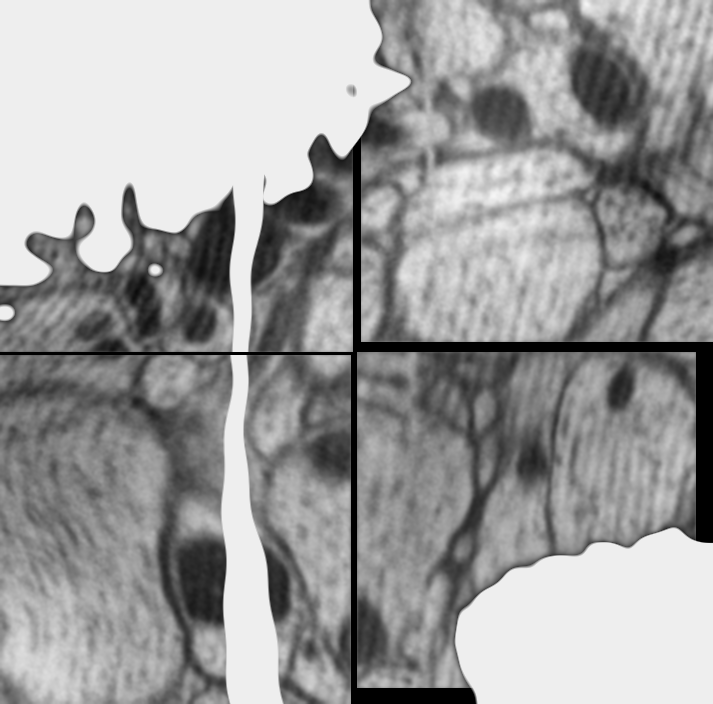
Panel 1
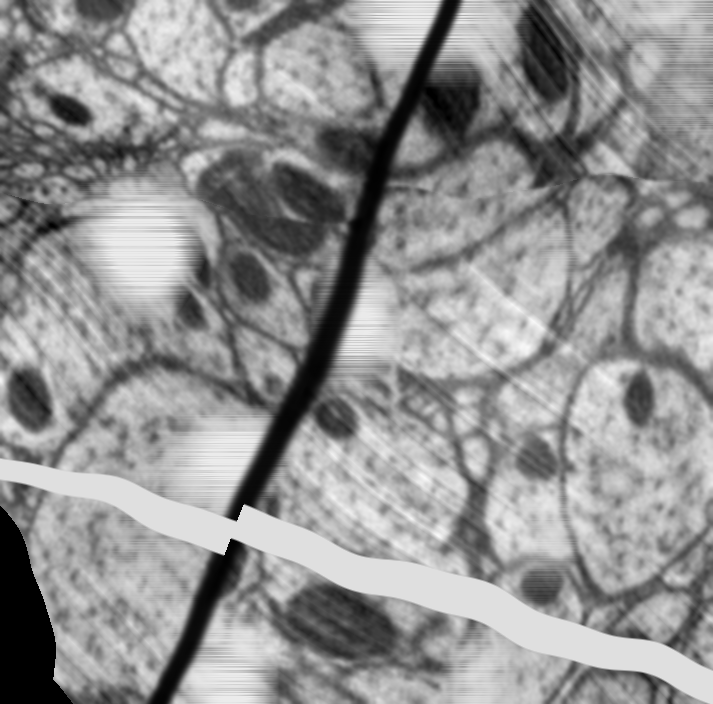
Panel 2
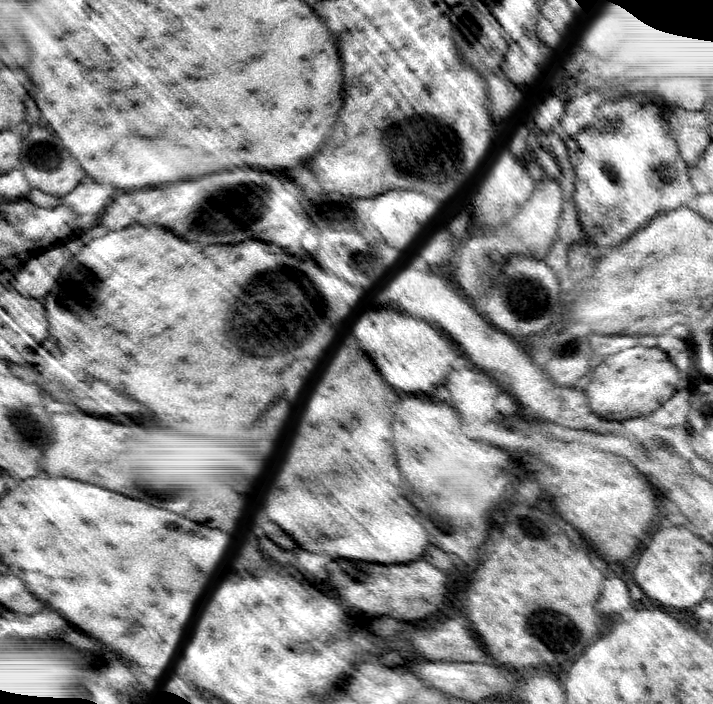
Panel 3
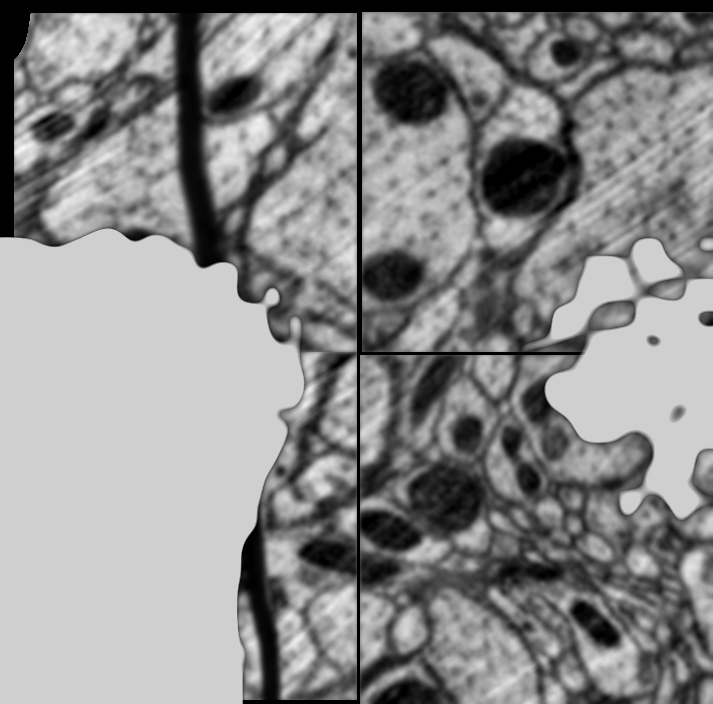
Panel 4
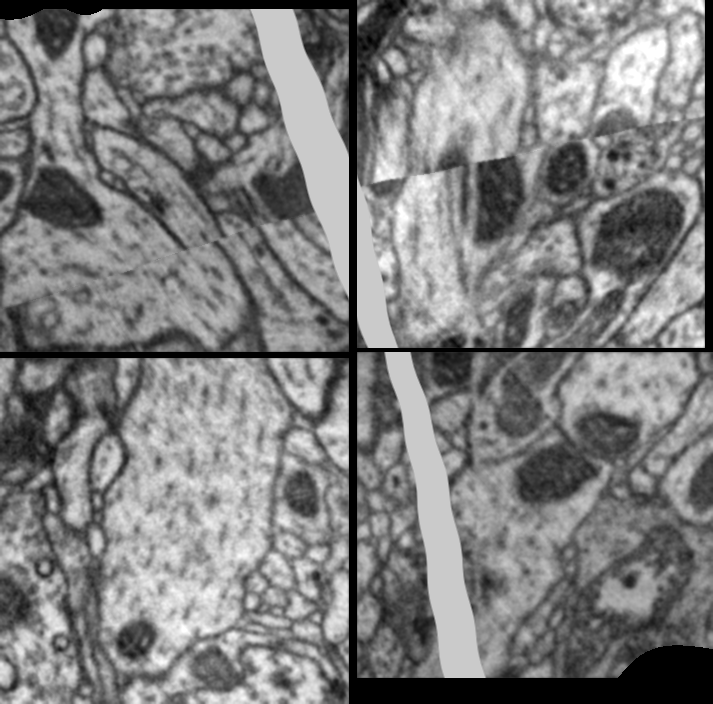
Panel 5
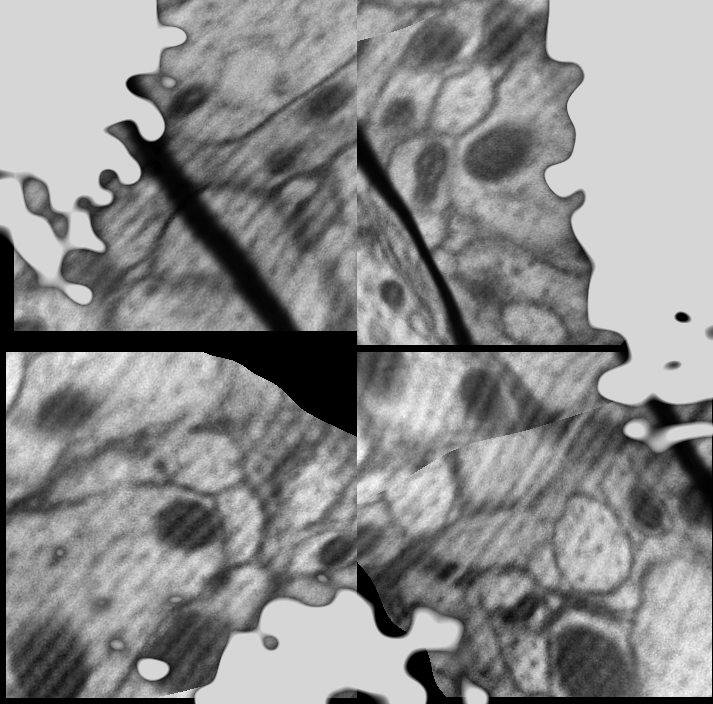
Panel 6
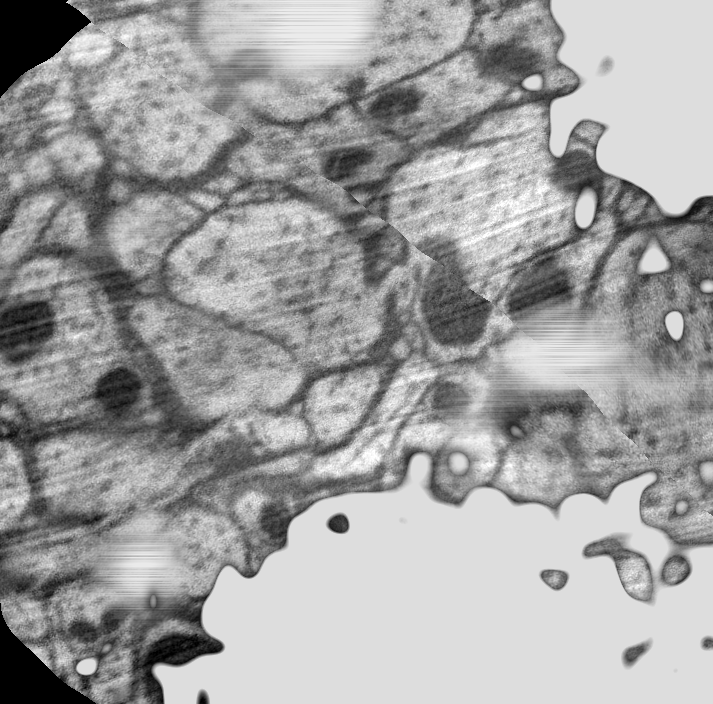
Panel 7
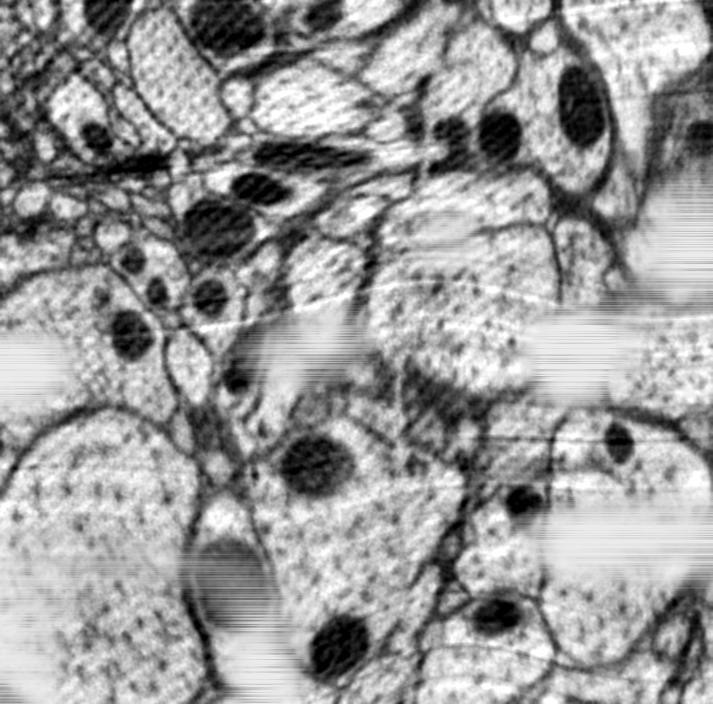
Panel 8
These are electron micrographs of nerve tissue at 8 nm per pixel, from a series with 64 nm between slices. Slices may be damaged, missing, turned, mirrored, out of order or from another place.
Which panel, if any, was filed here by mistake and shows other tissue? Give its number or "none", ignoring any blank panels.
5

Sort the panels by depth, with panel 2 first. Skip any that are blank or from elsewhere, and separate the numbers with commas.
2, 1, 4, 8, 6, 7, 3

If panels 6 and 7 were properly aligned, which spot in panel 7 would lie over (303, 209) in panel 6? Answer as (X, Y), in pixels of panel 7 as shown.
(373, 246)

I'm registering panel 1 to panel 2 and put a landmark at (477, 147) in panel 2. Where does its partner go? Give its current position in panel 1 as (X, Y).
(528, 146)

